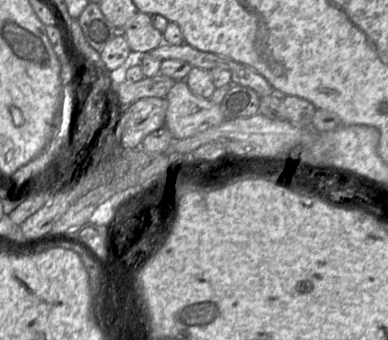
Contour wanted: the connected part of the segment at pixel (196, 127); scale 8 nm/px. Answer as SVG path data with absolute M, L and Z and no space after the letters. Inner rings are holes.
M185 80L176 81L166 96L164 127L174 139L192 137L226 120L219 104L196 96Z

